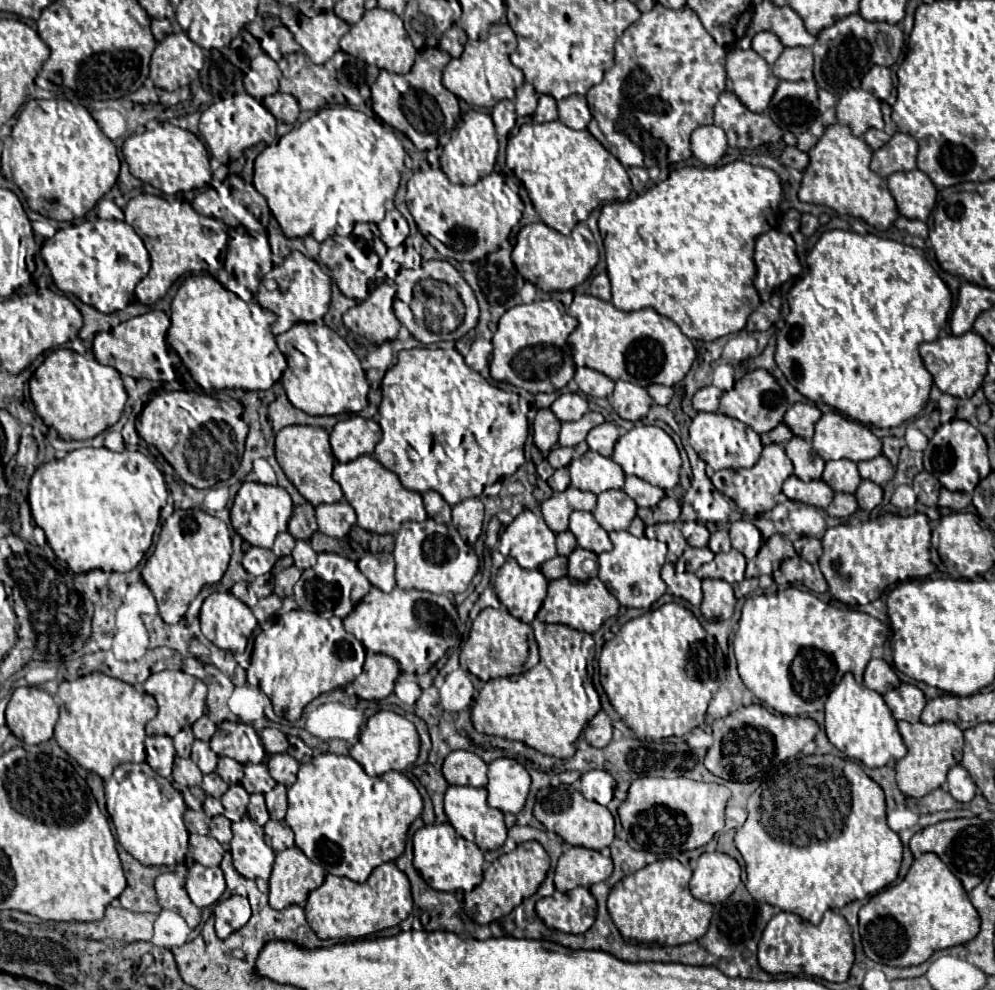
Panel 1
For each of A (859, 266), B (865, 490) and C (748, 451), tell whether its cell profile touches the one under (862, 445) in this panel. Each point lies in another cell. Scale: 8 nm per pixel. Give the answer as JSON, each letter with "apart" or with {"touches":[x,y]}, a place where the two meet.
{"A":{"touches":[851,418]},"B":"apart","C":"apart"}

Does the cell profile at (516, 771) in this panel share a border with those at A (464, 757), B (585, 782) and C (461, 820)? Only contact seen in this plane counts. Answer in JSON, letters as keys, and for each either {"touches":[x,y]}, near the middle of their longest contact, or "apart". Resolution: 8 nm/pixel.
{"A":{"touches":[487,775]},"B":"apart","C":{"touches":[489,804]}}

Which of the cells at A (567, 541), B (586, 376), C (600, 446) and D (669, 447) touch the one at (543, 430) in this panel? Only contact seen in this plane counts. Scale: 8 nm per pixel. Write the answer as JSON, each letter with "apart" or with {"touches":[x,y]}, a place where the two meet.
{"A":"apart","B":"apart","C":"apart","D":"apart"}

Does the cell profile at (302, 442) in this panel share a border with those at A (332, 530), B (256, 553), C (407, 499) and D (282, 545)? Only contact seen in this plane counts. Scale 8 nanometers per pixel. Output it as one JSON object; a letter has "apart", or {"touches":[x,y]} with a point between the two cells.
{"A":{"touches":[328,503]},"B":"apart","C":{"touches":[336,481]},"D":"apart"}

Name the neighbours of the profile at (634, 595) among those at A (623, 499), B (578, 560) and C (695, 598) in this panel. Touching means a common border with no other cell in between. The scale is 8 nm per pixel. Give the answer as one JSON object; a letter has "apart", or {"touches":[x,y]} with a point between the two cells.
{"A":{"touches":[617,530]},"B":{"touches":[598,566]},"C":{"touches":[662,578]}}

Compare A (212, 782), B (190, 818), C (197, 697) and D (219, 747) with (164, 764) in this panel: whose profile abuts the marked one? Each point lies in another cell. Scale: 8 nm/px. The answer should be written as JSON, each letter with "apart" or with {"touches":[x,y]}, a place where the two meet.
{"A":"apart","B":"apart","C":{"touches":[160,734]},"D":"apart"}

